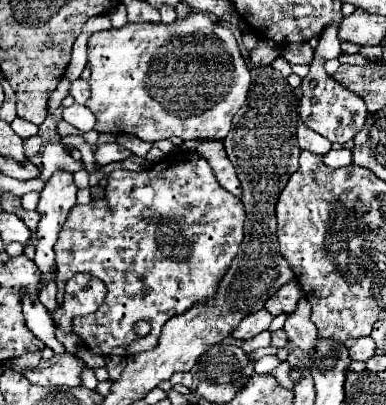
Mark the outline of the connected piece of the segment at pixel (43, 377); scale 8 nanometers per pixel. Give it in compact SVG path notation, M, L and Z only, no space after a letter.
M55 354L51 360L41 360L37 368L25 372L25 378L37 386L81 386L81 374L87 370L87 364L69 354Z

